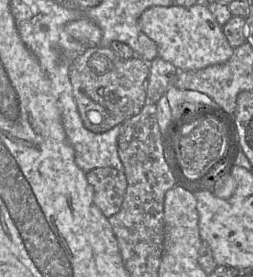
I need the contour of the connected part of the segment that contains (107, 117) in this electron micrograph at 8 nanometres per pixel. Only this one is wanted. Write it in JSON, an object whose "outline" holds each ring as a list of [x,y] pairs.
{"outline":[[[87,47],[69,69],[73,97],[83,125],[92,132],[102,133],[138,114],[146,104],[149,73],[149,63],[137,55],[123,59],[110,47]]]}

